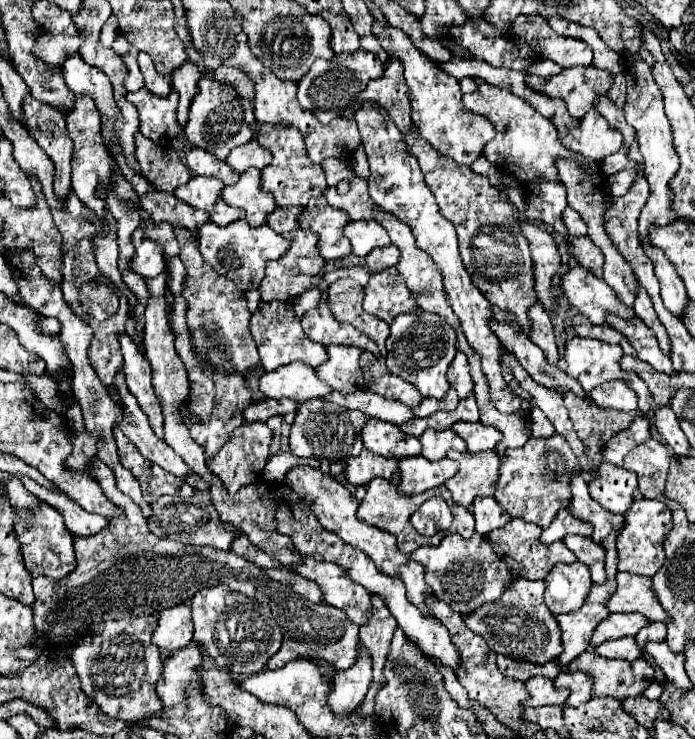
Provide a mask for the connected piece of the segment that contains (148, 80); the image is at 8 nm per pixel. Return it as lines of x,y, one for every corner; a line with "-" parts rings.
139,53
137,63
139,63
141,73
143,73
143,77
145,77
145,87
147,87
151,93
155,93
155,95
161,95
161,97
169,95
169,81
157,73
151,57
149,57
147,53

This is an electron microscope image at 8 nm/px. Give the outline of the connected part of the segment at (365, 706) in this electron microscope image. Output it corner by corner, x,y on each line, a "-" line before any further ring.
371,597
371,603
373,603
373,617
369,619
367,625
361,627
361,645
365,645
373,661
373,685
365,695
365,701
361,701
359,705
365,717
375,715
373,701
375,701
377,689
385,685
385,675
383,675
385,655
389,653
389,641
393,637
393,629
397,627
397,621
391,617
389,609
379,597

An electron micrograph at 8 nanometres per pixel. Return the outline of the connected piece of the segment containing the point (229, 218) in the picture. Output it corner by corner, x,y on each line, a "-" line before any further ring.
193,175
189,179
189,183
181,185
175,189
175,195
179,199
183,199
187,205
195,207
195,209
203,209
205,213
209,213
209,219
219,225
225,227
237,219
243,219
243,211
237,207
227,205
221,199
221,189
225,185
221,181
217,181
215,177
199,177

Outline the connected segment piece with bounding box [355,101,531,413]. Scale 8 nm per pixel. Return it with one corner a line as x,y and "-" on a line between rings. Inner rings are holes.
365,101
365,105
361,105
359,113
355,115
355,121
359,125
363,149
369,157
369,165
371,165
369,195
383,211
389,211
389,213
397,215
403,223
407,223
413,229
413,233
417,237
417,245
423,251
427,251
433,257
435,265
443,271
447,299
449,299
453,311
457,313
457,317
461,321
461,329
463,329
469,345
481,355
481,367
483,367
483,373
489,379
493,405
503,413
529,411
531,405
525,403
523,399
519,399
517,395
513,395
513,391
509,389
509,385
505,383
505,379
501,375
501,367
499,367
499,347
501,345
499,345
499,339
489,329
489,317
491,317
489,301
473,285
471,275
467,273
467,269
461,261
461,255
459,255
459,243
457,243
453,223
445,221
445,217
441,217
441,211
437,209
435,197
423,181
423,173
417,165
417,159
407,153
403,133
395,125
385,127
389,123
387,113
383,109
379,109
377,105
373,105
371,101

